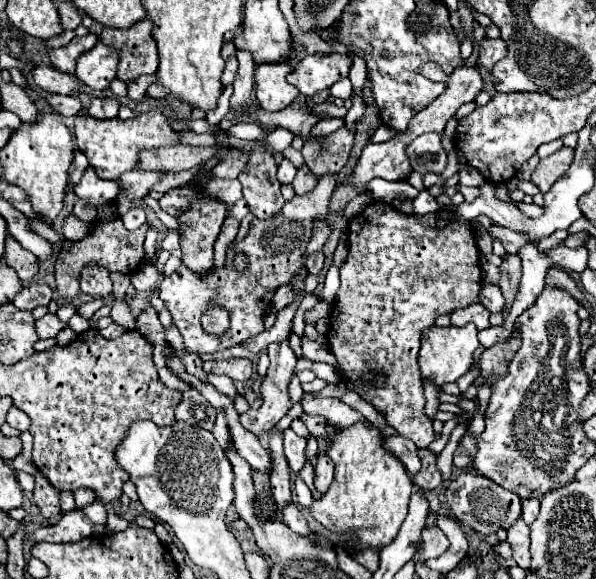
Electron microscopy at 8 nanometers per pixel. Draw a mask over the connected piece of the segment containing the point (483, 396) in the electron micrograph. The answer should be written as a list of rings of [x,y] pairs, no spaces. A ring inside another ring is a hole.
[[[483,383],[478,387],[478,400],[480,404],[480,408],[478,410],[478,414],[481,414],[485,417],[485,410],[488,406],[488,402],[491,396],[491,387],[488,383]]]

